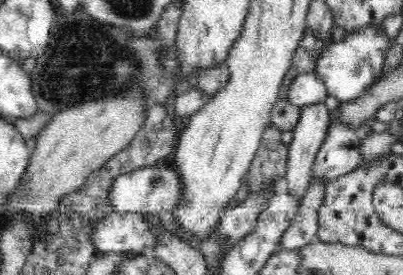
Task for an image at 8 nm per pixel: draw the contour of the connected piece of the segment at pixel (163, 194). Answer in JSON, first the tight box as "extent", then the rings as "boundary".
{"extent":[109,163,183,214],"boundary":[[[164,163],[161,167],[151,165],[117,177],[109,193],[112,211],[156,214],[161,210],[173,212],[183,198],[183,181],[180,173],[166,167]]]}

